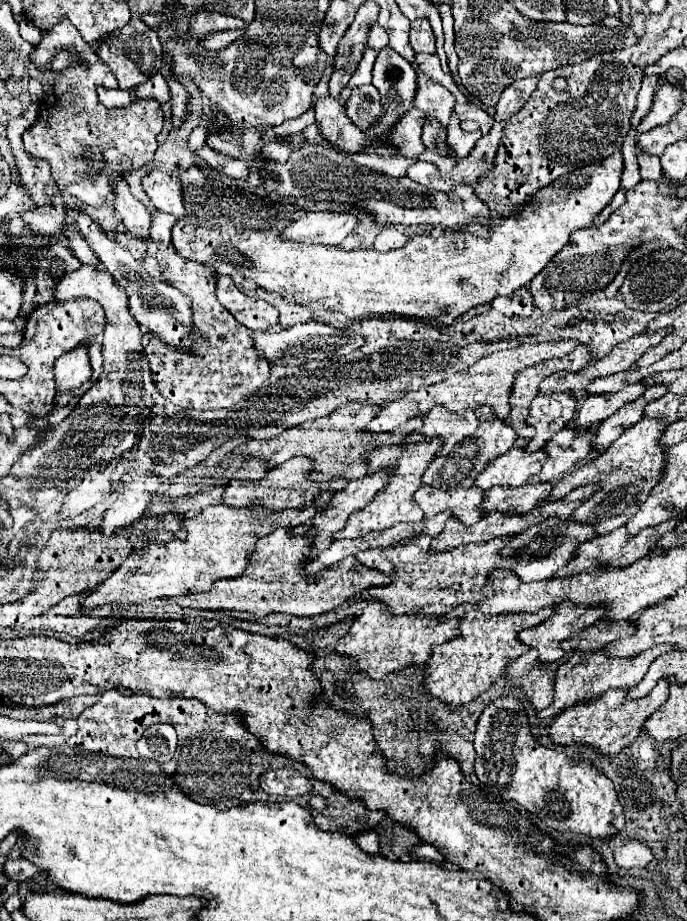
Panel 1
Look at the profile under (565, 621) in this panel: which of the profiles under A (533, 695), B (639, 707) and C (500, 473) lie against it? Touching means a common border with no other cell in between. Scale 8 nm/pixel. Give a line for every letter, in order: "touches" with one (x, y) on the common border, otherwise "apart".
A: touches (537, 660)
B: apart
C: apart

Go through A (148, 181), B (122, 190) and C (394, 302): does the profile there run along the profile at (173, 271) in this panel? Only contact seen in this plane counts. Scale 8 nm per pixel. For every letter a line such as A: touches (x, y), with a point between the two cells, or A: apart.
A: touches (167, 213)
B: touches (150, 226)
C: touches (184, 257)

